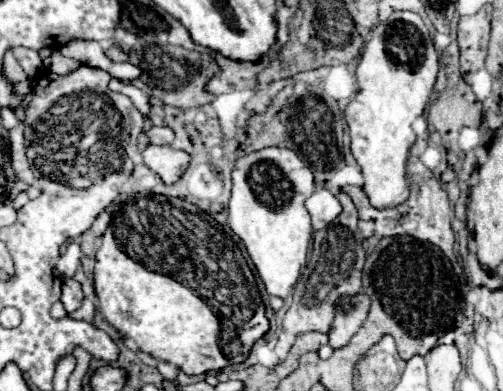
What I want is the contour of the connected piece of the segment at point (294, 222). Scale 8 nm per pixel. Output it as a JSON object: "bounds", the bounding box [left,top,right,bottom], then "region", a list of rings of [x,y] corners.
{"bounds":[228,148,312,298],"region":[[[264,148],[236,160],[228,204],[228,226],[244,242],[270,296],[286,298],[306,264],[312,224],[304,200],[312,192],[312,170],[290,148]]]}

